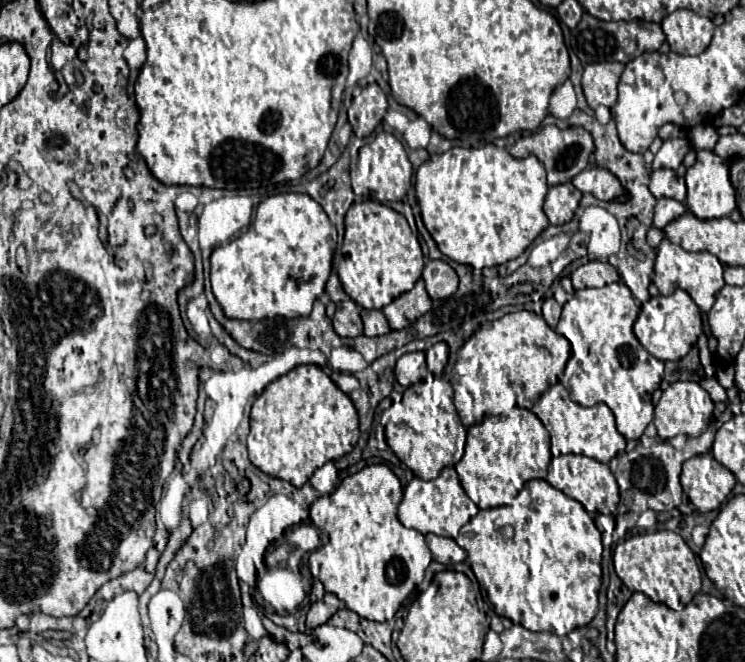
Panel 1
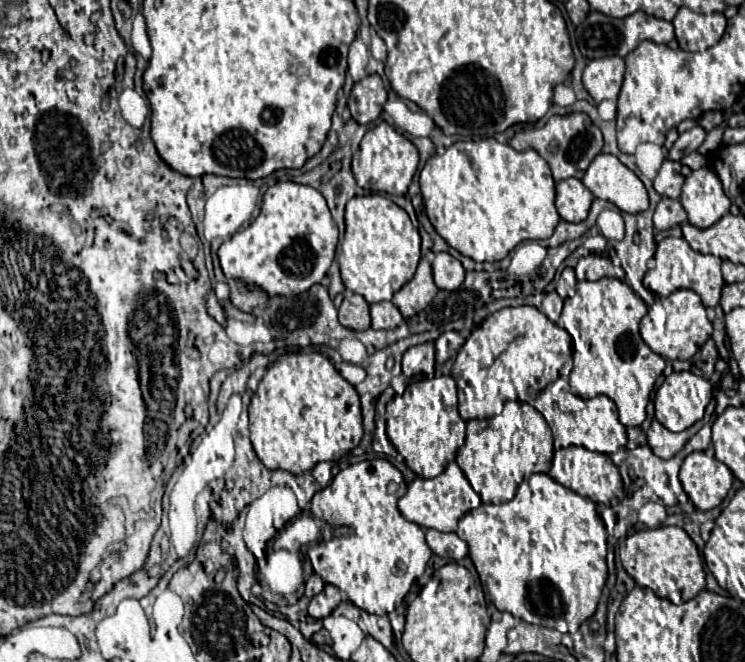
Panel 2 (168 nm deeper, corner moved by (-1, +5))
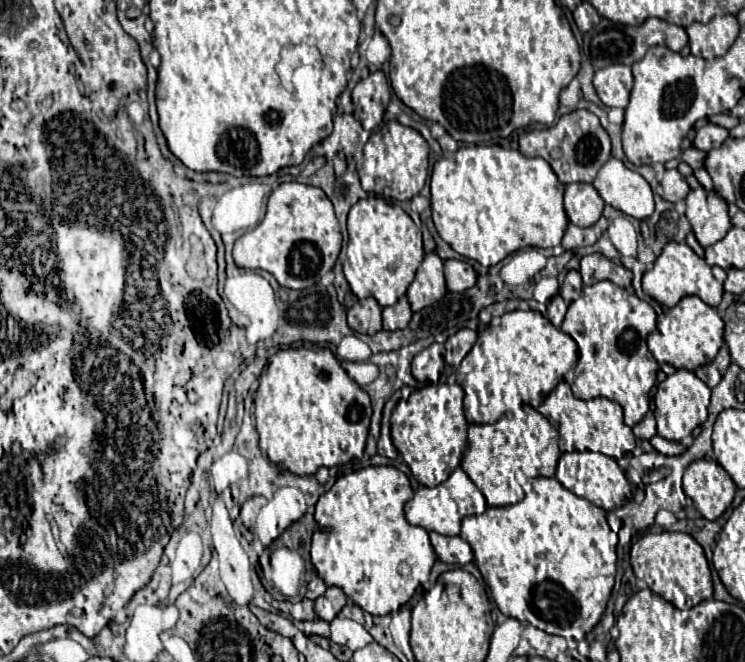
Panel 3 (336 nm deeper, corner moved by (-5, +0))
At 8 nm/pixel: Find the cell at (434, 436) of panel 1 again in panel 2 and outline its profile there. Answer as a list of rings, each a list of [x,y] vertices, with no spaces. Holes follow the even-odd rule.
[[[452,376],[434,377],[424,381],[414,381],[406,387],[404,395],[396,396],[386,405],[386,433],[396,451],[404,457],[406,465],[418,475],[432,479],[440,475],[450,461],[454,461],[458,449],[464,445],[466,422],[458,415],[456,407],[456,383]]]

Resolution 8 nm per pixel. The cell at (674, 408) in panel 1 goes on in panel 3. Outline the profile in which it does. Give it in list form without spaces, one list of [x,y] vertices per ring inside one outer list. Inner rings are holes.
[[[676,370],[674,374],[666,376],[664,382],[658,384],[656,396],[654,396],[654,416],[656,416],[656,426],[658,426],[658,436],[680,442],[696,426],[700,426],[708,418],[708,402],[710,402],[710,388],[690,370]]]

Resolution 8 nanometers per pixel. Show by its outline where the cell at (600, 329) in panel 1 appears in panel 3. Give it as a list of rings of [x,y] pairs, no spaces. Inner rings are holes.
[[[608,280],[586,286],[580,298],[568,306],[562,322],[562,330],[578,344],[576,378],[572,382],[574,396],[580,400],[596,396],[610,398],[622,406],[628,426],[638,424],[648,412],[650,388],[654,386],[660,368],[646,346],[646,338],[654,328],[654,308],[636,294],[628,294],[624,288]]]

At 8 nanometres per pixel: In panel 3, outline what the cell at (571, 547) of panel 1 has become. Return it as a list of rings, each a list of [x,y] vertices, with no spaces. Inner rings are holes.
[[[538,476],[538,478],[532,478],[532,480],[530,480],[530,482],[528,482],[528,484],[526,484],[526,486],[524,486],[524,498],[522,498],[522,502],[516,502],[516,504],[510,504],[510,506],[488,506],[488,502],[486,502],[486,503],[487,503],[487,508],[486,508],[486,512],[484,512],[484,514],[480,514],[480,516],[466,516],[466,520],[462,520],[462,532],[460,532],[460,538],[464,538],[464,540],[466,540],[466,542],[468,542],[468,544],[470,544],[470,546],[472,546],[472,552],[474,552],[474,562],[476,562],[476,566],[478,566],[478,570],[480,570],[480,574],[481,574],[481,575],[482,575],[482,578],[483,578],[483,580],[484,580],[484,582],[485,582],[485,584],[486,584],[486,585],[487,585],[487,587],[488,587],[488,590],[489,590],[489,591],[490,591],[490,592],[492,592],[492,598],[494,598],[494,602],[496,602],[496,606],[498,606],[498,608],[500,608],[500,612],[502,612],[502,614],[506,614],[506,616],[512,616],[512,618],[516,618],[516,620],[520,620],[520,622],[524,622],[524,620],[526,620],[526,622],[528,622],[528,624],[532,624],[532,626],[536,626],[536,628],[540,628],[540,630],[544,630],[544,632],[548,632],[548,634],[556,634],[556,636],[564,636],[564,638],[574,638],[574,640],[584,640],[584,636],[586,636],[586,634],[588,634],[588,632],[590,632],[590,630],[592,630],[592,628],[594,628],[594,626],[596,626],[596,624],[598,624],[598,622],[600,622],[600,618],[602,618],[602,614],[604,614],[604,610],[606,610],[606,604],[608,604],[608,598],[610,598],[610,592],[612,592],[612,586],[614,586],[614,576],[616,576],[616,560],[617,560],[617,555],[616,555],[616,546],[617,546],[617,543],[618,543],[618,535],[617,535],[617,533],[615,533],[615,532],[613,532],[613,531],[612,531],[612,530],[611,530],[611,529],[610,529],[610,526],[609,526],[609,525],[608,525],[608,522],[607,522],[607,519],[606,519],[606,512],[604,512],[604,510],[602,510],[602,508],[598,508],[598,506],[594,506],[594,504],[590,504],[590,502],[588,502],[588,500],[584,500],[584,498],[578,498],[578,496],[576,496],[576,494],[572,494],[572,492],[570,492],[570,490],[566,490],[566,488],[564,488],[564,486],[562,486],[562,484],[560,484],[560,482],[558,482],[558,480],[556,480],[556,478],[544,478],[544,476]]]

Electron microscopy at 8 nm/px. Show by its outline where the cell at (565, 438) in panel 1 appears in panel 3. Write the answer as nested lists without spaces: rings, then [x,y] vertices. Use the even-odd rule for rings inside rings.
[[[560,382],[550,396],[540,404],[538,412],[550,420],[550,424],[558,430],[558,444],[562,452],[572,450],[590,450],[600,452],[612,458],[622,458],[636,446],[636,436],[632,434],[632,428],[624,424],[622,408],[618,402],[608,398],[592,398],[592,400],[580,400],[572,396],[570,384]]]

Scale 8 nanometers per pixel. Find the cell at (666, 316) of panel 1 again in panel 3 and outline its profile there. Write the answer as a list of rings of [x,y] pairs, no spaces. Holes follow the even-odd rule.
[[[686,296],[674,308],[670,308],[648,338],[648,348],[660,364],[670,364],[674,368],[684,370],[696,370],[704,364],[710,364],[716,358],[722,344],[724,344],[722,316],[716,312],[716,308],[704,304],[698,296]]]

